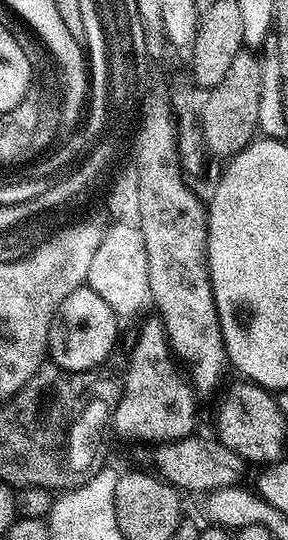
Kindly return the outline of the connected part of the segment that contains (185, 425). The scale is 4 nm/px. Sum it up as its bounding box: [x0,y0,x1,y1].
[110,319,197,446]

